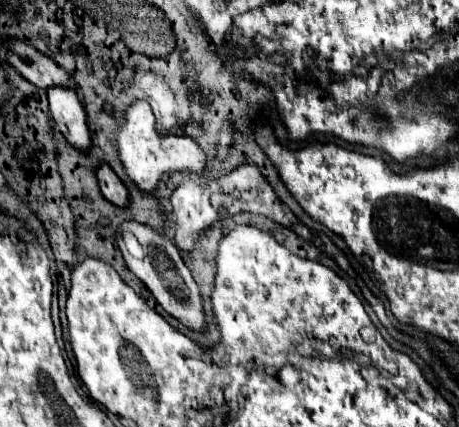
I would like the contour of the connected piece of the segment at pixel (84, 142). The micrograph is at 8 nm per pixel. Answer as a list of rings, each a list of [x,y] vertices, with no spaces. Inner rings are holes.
[[[51,87],[47,89],[47,97],[49,97],[51,117],[57,129],[65,135],[65,139],[71,145],[85,151],[91,145],[91,141],[89,141],[85,109],[79,99],[79,91],[71,87]]]

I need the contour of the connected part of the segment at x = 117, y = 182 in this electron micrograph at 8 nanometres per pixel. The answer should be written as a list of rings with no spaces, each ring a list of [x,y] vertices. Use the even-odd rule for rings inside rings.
[[[101,163],[97,169],[97,181],[99,181],[99,187],[101,187],[101,193],[113,203],[113,205],[119,205],[119,207],[125,207],[127,205],[127,189],[125,185],[121,183],[121,179],[115,175],[115,171],[107,165],[107,163]]]

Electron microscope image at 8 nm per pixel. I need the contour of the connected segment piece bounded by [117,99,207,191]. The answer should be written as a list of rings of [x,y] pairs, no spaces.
[[[135,101],[131,103],[125,113],[123,113],[123,125],[117,131],[117,151],[119,159],[129,175],[129,179],[141,189],[147,191],[147,183],[157,183],[163,173],[167,171],[201,171],[207,159],[207,153],[195,145],[191,137],[181,139],[179,135],[163,135],[157,129],[147,129],[155,127],[155,115],[151,111],[151,105],[147,101]]]

